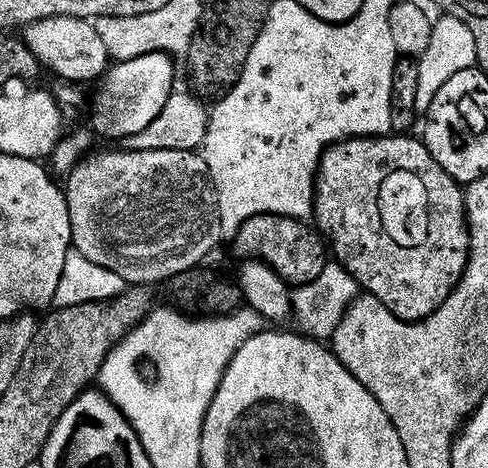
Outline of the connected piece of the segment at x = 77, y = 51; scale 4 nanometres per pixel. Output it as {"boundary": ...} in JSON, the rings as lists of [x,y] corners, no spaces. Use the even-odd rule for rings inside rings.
{"boundary":[[[58,16],[34,21],[23,28],[22,38],[39,64],[62,77],[63,82],[81,85],[105,76],[111,64],[107,48],[91,20],[81,17]]]}

